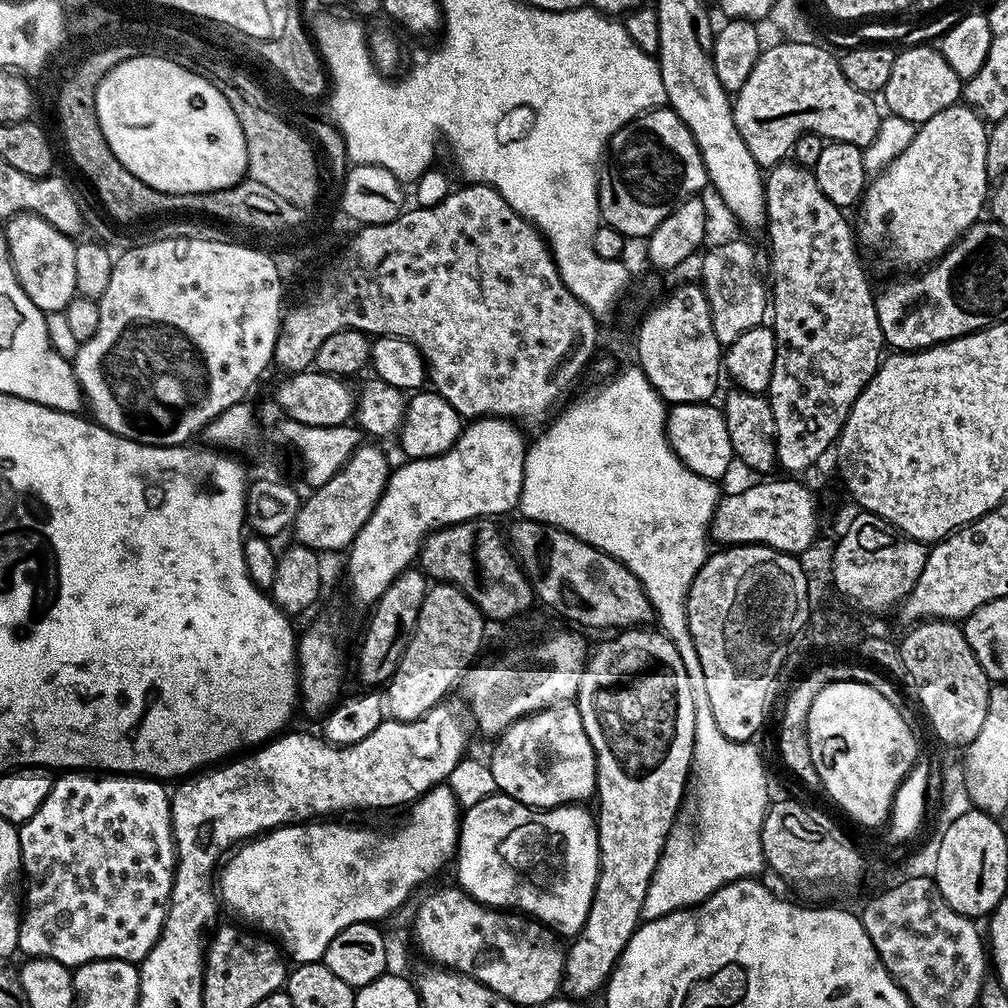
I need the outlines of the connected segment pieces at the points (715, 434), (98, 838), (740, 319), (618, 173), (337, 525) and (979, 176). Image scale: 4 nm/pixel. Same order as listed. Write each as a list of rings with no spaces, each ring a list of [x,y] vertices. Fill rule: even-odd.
[[[712,402],[671,405],[666,412],[664,429],[674,454],[687,468],[702,478],[720,482],[727,474],[728,467],[734,464],[734,457],[730,446],[730,430],[724,421],[723,411],[714,405]]]
[[[68,770],[57,775],[52,782],[50,794],[46,794],[46,802],[38,806],[34,818],[19,825],[20,863],[22,876],[28,879],[28,905],[23,905],[18,930],[17,949],[25,957],[41,956],[54,962],[62,962],[70,969],[91,960],[130,960],[139,962],[150,954],[156,945],[156,939],[168,917],[168,899],[172,893],[172,873],[176,871],[176,843],[172,837],[172,801],[169,789],[163,788],[161,781],[139,774],[89,774],[84,770]]]
[[[741,238],[709,248],[703,256],[698,280],[708,299],[714,334],[722,346],[727,346],[736,341],[738,334],[746,334],[746,330],[761,327],[765,323],[770,296],[765,281],[764,284],[760,281],[760,272],[756,269],[755,250]]]
[[[670,106],[651,108],[608,139],[606,159],[599,169],[596,186],[600,218],[625,238],[647,238],[680,201],[708,187],[708,171],[692,131]]]
[[[361,443],[359,448],[352,451],[351,458],[344,463],[340,472],[330,478],[330,482],[311,489],[312,497],[309,500],[307,497],[301,503],[290,529],[291,535],[296,535],[293,536],[295,543],[313,548],[321,554],[343,553],[352,545],[358,530],[366,526],[366,518],[370,518],[374,506],[378,506],[378,498],[382,498],[384,488],[388,485],[388,456],[376,444],[379,443]]]
[[[963,102],[951,104],[946,110],[934,114],[934,118],[925,124],[919,125],[906,150],[875,173],[865,187],[858,205],[859,239],[868,244],[884,244],[888,240],[893,258],[902,267],[912,268],[908,270],[920,270],[939,260],[969,226],[981,219],[980,211],[983,208],[985,211],[990,196],[990,177],[986,166],[988,133],[984,117]]]

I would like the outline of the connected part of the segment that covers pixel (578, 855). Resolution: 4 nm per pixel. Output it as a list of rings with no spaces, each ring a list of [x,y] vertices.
[[[497,794],[463,809],[460,842],[454,857],[455,883],[480,904],[527,914],[548,925],[561,937],[575,937],[590,914],[590,902],[594,898],[600,869],[596,822],[593,813],[584,808],[587,807],[576,804],[561,804],[559,808],[529,808],[514,798]]]

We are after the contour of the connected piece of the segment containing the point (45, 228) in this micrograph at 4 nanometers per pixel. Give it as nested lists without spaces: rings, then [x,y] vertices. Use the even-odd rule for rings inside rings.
[[[30,212],[13,216],[3,225],[2,231],[8,243],[9,260],[14,274],[30,302],[34,302],[34,306],[38,306],[38,310],[45,314],[63,312],[78,295],[74,282],[74,250],[77,241],[62,234],[62,230],[54,230],[50,222],[41,216],[33,216]]]

